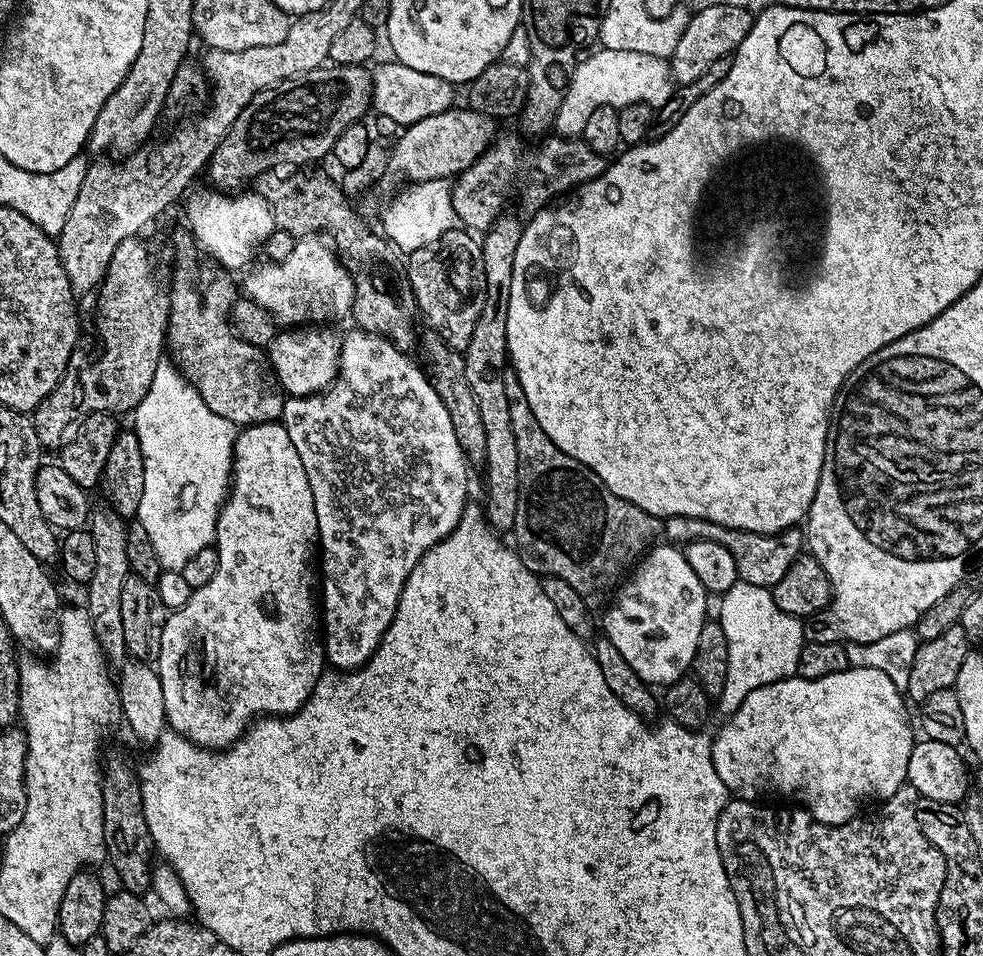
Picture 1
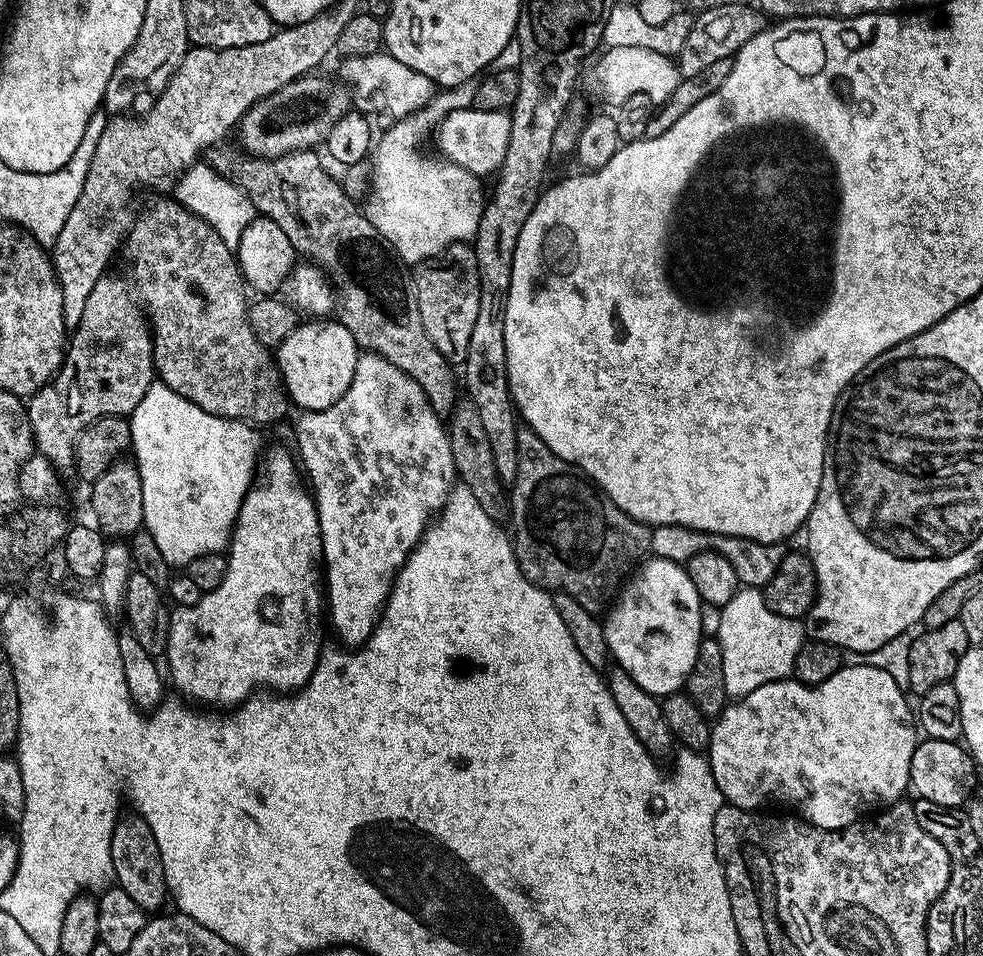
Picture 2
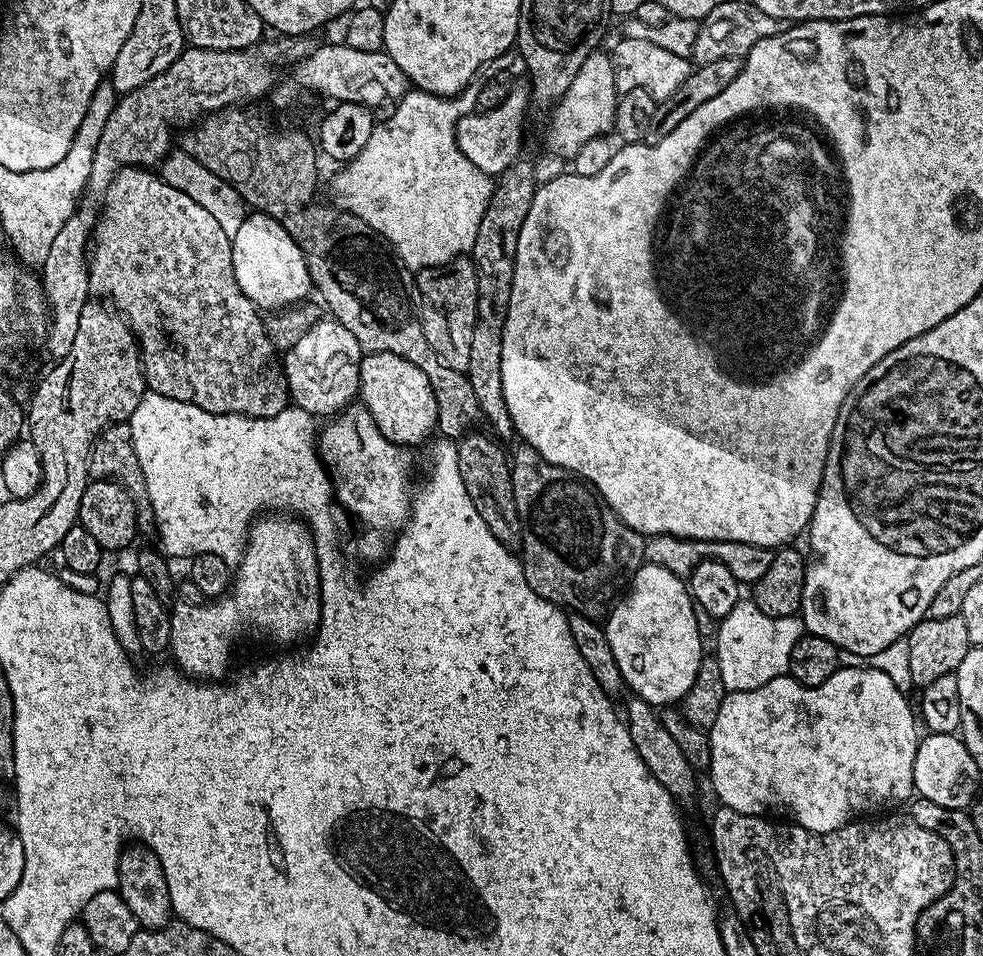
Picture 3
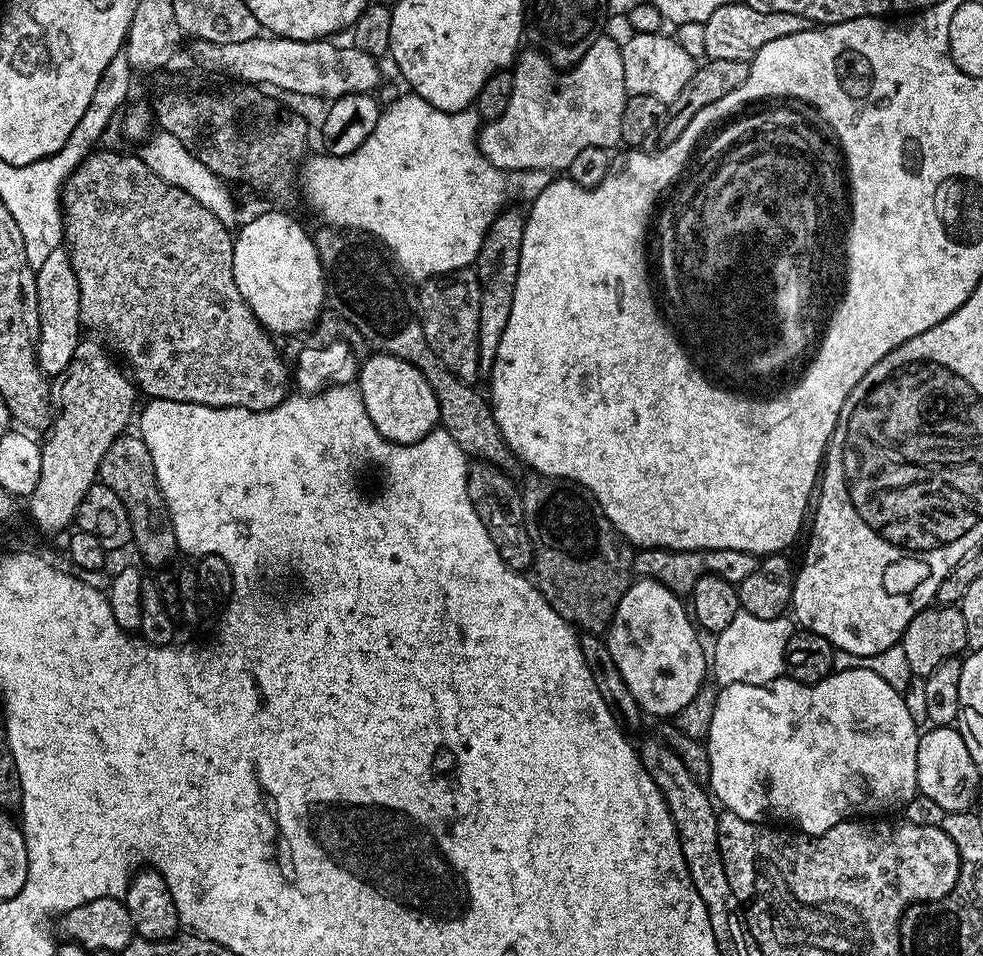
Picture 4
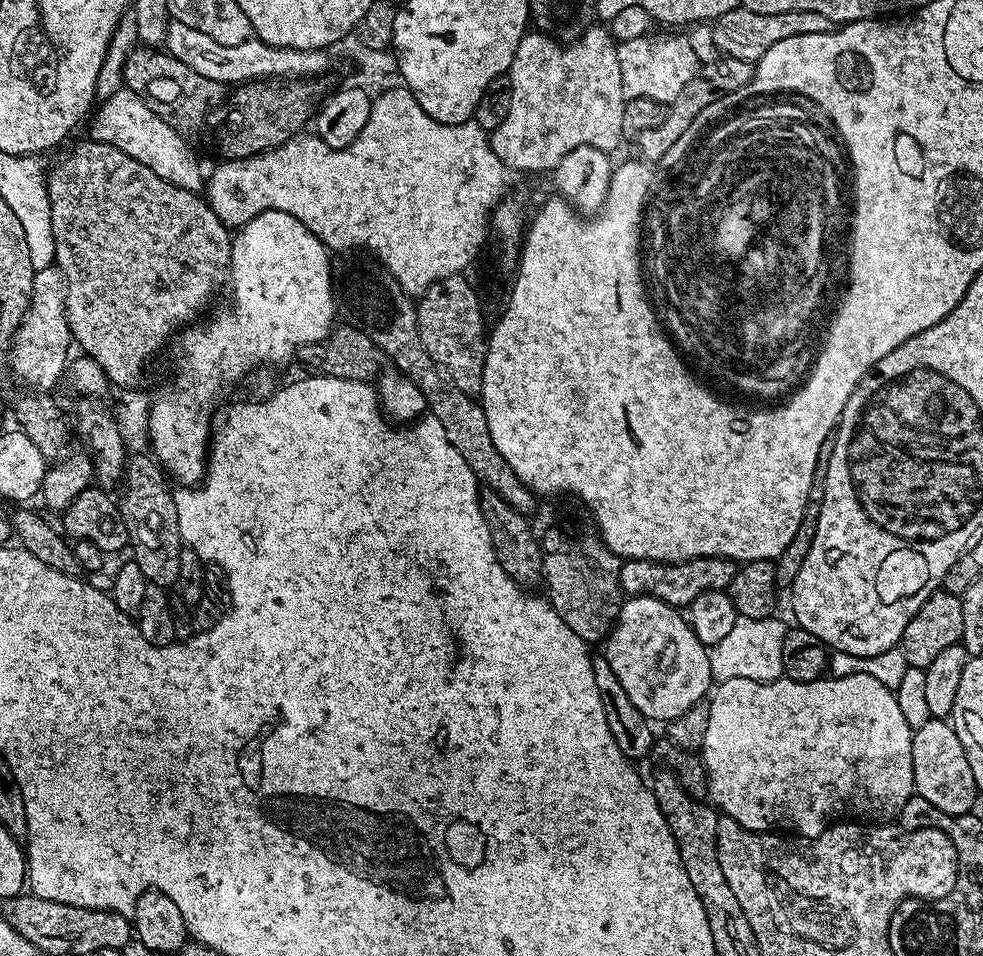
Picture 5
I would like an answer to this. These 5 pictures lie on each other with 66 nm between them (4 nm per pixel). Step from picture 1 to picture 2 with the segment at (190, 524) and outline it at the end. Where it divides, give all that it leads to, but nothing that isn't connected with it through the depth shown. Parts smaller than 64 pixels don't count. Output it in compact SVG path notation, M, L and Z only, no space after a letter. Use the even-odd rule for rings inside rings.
M153 382L146 390L132 411L130 423L130 452L142 478L143 529L153 536L168 565L186 566L202 554L224 552L232 539L238 510L258 472L256 451L260 448L260 436L256 432L259 431L243 420L227 420L210 414L159 382Z

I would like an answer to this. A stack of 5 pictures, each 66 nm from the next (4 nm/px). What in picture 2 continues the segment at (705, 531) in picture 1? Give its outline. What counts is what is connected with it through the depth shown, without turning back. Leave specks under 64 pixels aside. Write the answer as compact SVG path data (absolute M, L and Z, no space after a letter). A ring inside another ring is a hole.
M657 524L650 534L650 553L655 558L666 558L675 564L687 565L694 554L703 552L717 552L734 566L734 574L738 574L741 585L745 588L763 589L764 585L774 578L778 570L778 562L782 562L786 551L783 543L767 544L766 542L754 542L750 538L738 538L727 536L717 532L703 532L694 530L690 526L674 526L673 524Z

